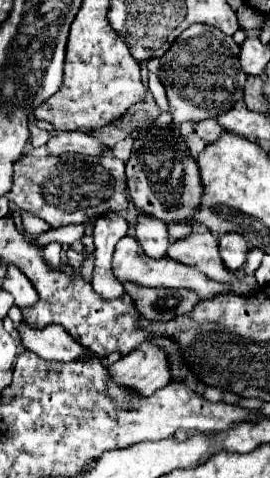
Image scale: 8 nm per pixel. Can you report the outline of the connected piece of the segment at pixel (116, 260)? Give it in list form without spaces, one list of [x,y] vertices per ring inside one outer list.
[[[129,235],[119,239],[119,243],[115,245],[115,253],[113,253],[113,261],[111,261],[111,271],[113,271],[117,281],[135,281],[137,285],[143,285],[143,287],[169,287],[169,289],[183,287],[183,289],[193,289],[201,299],[211,299],[217,293],[227,293],[229,291],[229,289],[223,289],[223,285],[207,279],[197,269],[187,267],[187,265],[177,263],[177,261],[171,261],[169,257],[161,257],[159,261],[147,257],[143,253],[141,245],[137,243],[137,239],[133,239]]]

